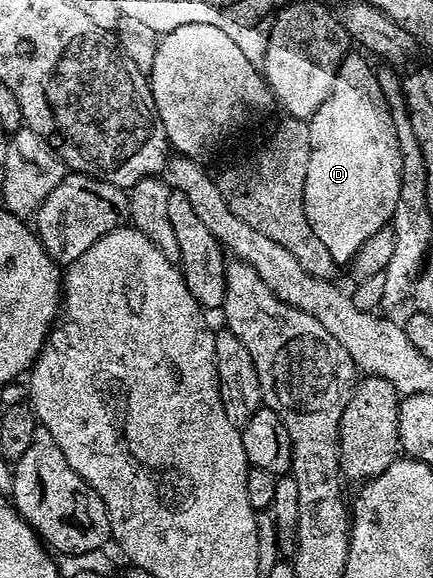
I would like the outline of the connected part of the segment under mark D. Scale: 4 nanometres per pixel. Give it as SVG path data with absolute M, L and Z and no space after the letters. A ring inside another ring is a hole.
M348 54L341 62L331 87L329 98L321 102L321 106L310 118L309 138L311 153L309 154L309 170L305 174L305 218L309 218L309 226L313 226L313 234L321 238L321 243L329 249L329 254L340 266L350 265L351 259L365 246L365 242L377 230L388 227L397 196L401 191L402 158L397 142L396 127L393 116L386 104L385 95L378 86L378 74L366 60L366 55Z

